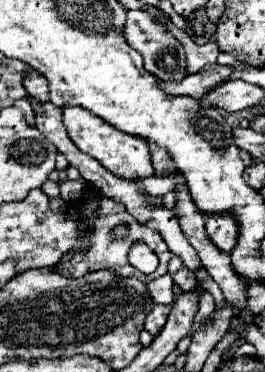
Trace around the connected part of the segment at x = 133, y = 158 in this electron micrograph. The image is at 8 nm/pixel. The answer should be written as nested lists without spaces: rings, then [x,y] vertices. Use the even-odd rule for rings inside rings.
[[[64,106],[64,126],[68,130],[68,136],[72,142],[92,158],[96,158],[106,170],[110,170],[114,176],[126,178],[126,180],[142,180],[154,174],[152,162],[150,162],[150,152],[148,144],[144,138],[132,136],[132,134],[122,134],[114,130],[114,126],[106,126],[102,118],[96,118],[88,110],[82,110],[80,106]]]

